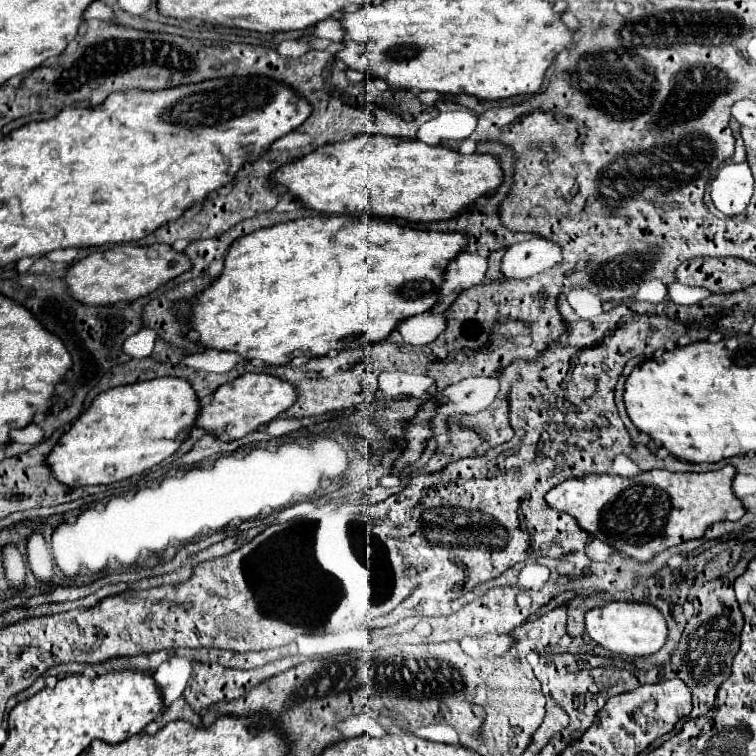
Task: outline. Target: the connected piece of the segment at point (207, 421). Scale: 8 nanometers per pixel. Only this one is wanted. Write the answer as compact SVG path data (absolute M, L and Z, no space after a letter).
M244 374L238 376L234 382L226 382L226 386L218 386L218 390L212 394L212 402L204 404L196 428L206 430L214 438L222 442L238 440L260 426L268 424L272 418L276 418L280 412L288 410L296 400L296 388L276 376L270 374Z

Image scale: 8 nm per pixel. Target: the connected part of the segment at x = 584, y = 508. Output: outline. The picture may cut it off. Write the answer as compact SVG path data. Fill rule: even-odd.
M730 464L712 472L686 474L650 470L634 478L592 474L558 484L544 500L550 508L574 516L592 538L614 546L638 562L648 562L670 546L702 538L714 522L740 520L744 516L744 506L732 492L734 474L736 468Z

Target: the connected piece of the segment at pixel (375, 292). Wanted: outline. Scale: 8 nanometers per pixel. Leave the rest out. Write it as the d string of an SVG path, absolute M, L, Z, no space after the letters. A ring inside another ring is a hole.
M372 216L300 218L262 228L232 242L222 274L194 298L174 302L172 310L178 320L198 332L198 346L236 352L244 360L284 366L296 356L320 358L330 350L358 348L388 338L400 320L422 314L438 302L444 270L464 246L464 234L412 230Z

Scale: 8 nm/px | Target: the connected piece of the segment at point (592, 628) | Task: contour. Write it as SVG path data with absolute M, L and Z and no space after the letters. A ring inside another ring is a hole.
M608 602L602 608L588 610L586 632L598 646L608 650L610 654L626 654L626 656L650 656L664 646L668 636L666 620L660 614L660 610L638 602Z

